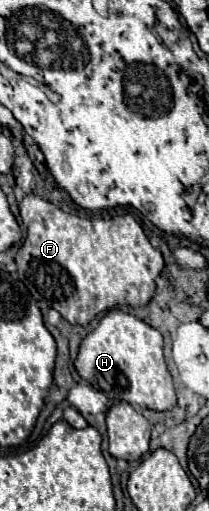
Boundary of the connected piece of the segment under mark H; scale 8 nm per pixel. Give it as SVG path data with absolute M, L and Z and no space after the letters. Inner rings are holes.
M119 308L109 310L79 346L77 374L111 400L125 400L151 410L171 410L177 404L173 378L163 358L163 336L153 326Z

